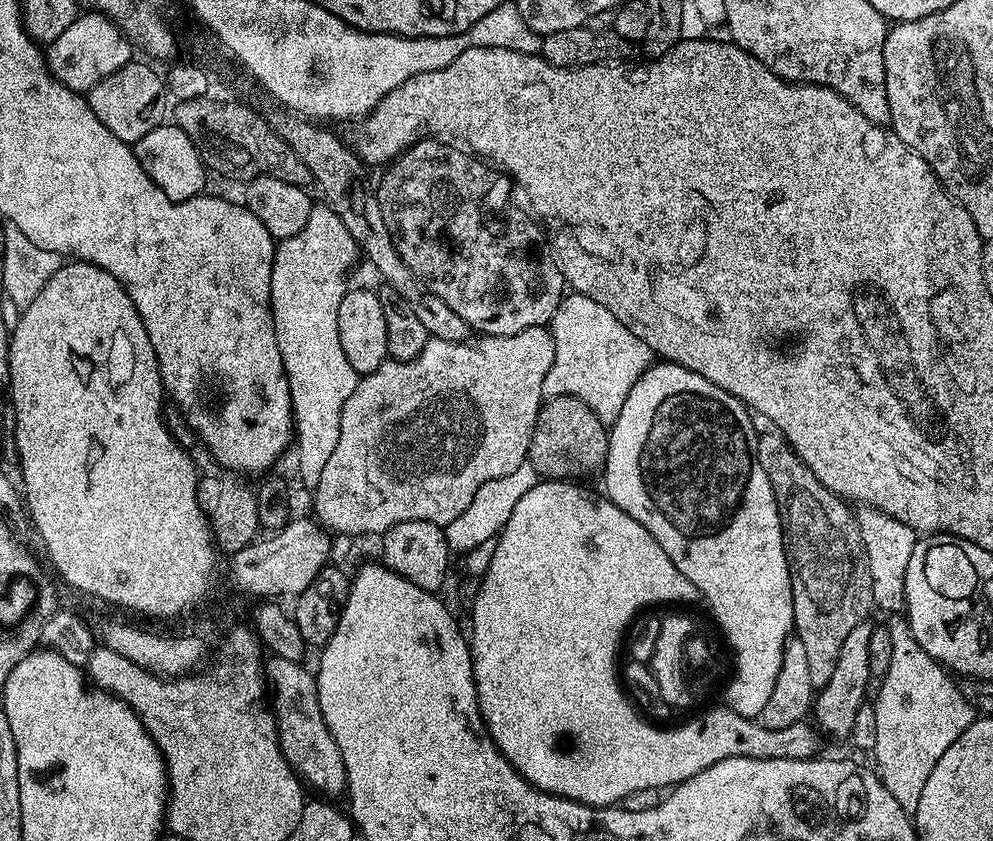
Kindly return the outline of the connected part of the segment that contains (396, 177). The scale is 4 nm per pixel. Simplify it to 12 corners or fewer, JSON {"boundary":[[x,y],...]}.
{"boundary":[[463,147],[374,189],[416,280],[477,333],[551,325],[566,281]]}

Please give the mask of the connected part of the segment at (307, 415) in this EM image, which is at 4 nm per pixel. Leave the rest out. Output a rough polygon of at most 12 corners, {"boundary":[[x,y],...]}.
{"boundary":[[329,206],[279,241],[268,295],[300,480],[358,374],[338,338],[357,244]]}

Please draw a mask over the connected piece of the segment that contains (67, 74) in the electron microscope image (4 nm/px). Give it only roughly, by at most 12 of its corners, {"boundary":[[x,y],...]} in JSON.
{"boundary":[[95,10],[47,45],[49,70],[87,94],[133,59],[132,41]]}

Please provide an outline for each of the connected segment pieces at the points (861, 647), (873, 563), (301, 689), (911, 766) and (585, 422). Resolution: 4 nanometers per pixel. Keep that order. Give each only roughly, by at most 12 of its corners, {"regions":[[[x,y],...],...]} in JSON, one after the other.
{"regions":[[[873,625],[854,626],[811,715],[825,737],[851,737],[872,676]],[[876,508],[854,515],[872,602],[905,611],[904,579],[918,534]],[[303,663],[266,664],[286,762],[309,789],[345,791],[344,759]],[[927,647],[879,681],[874,768],[918,810],[938,758],[977,719]],[[586,402],[541,403],[527,463],[545,480],[587,481],[609,429]]]}

